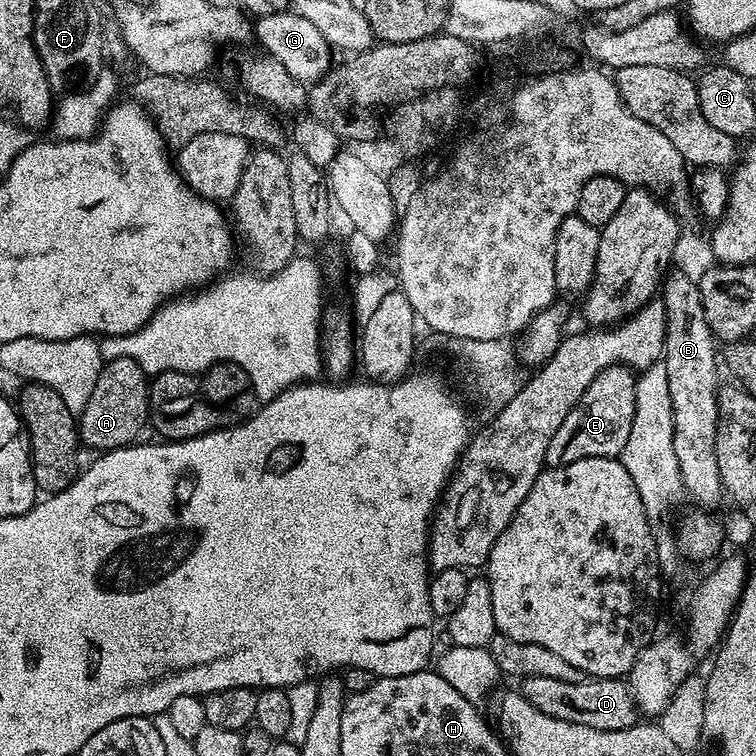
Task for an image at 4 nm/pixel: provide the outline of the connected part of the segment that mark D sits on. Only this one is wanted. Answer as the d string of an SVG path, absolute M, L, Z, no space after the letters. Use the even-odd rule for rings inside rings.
M525 676L522 684L524 684L522 695L530 702L530 706L538 706L542 714L550 714L550 718L562 718L562 722L574 722L578 726L590 726L594 730L626 730L633 728L638 722L638 709L632 697L632 691L620 678L614 680L588 678L583 684L575 684L574 682L558 682L558 678Z

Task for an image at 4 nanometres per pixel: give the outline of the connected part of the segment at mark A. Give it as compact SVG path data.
M123 356L107 361L98 374L98 382L94 385L94 394L90 394L90 402L86 402L86 410L78 417L78 431L81 445L85 449L97 448L103 454L114 448L129 447L143 430L148 418L148 373L138 366L136 360Z

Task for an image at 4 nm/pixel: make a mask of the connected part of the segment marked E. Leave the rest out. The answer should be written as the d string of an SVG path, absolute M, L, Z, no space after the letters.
M612 364L602 370L598 378L586 386L582 398L572 407L570 414L566 414L554 438L550 438L550 446L546 446L545 465L557 468L582 458L619 457L634 421L637 377L633 369L625 368L623 364Z

